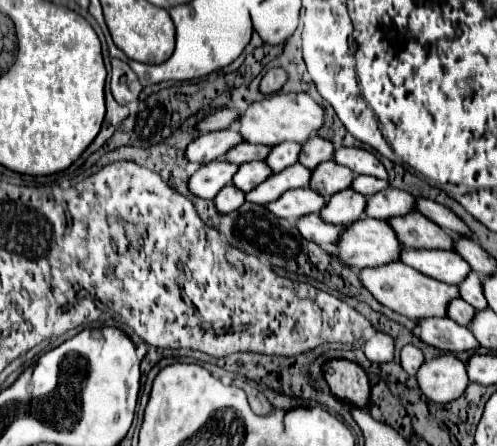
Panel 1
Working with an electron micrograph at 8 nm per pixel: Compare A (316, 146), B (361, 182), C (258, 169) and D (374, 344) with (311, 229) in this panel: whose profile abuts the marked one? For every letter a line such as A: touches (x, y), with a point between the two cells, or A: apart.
A: apart
B: apart
C: apart
D: apart

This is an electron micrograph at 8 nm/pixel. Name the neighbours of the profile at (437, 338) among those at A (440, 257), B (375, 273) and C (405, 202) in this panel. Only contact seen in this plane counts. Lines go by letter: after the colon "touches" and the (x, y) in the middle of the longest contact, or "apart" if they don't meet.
A: apart
B: touches (430, 316)
C: apart

